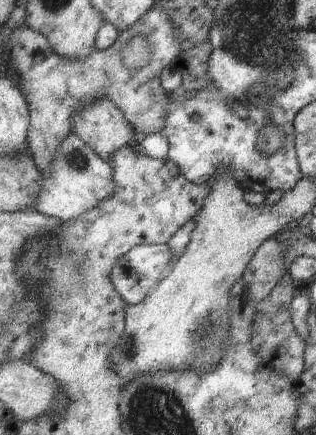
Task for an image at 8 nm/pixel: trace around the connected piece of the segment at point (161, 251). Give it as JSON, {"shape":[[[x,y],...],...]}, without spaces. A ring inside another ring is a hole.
{"shape":[[[166,244],[135,247],[114,261],[108,277],[125,304],[135,305],[145,299],[172,263]]]}

